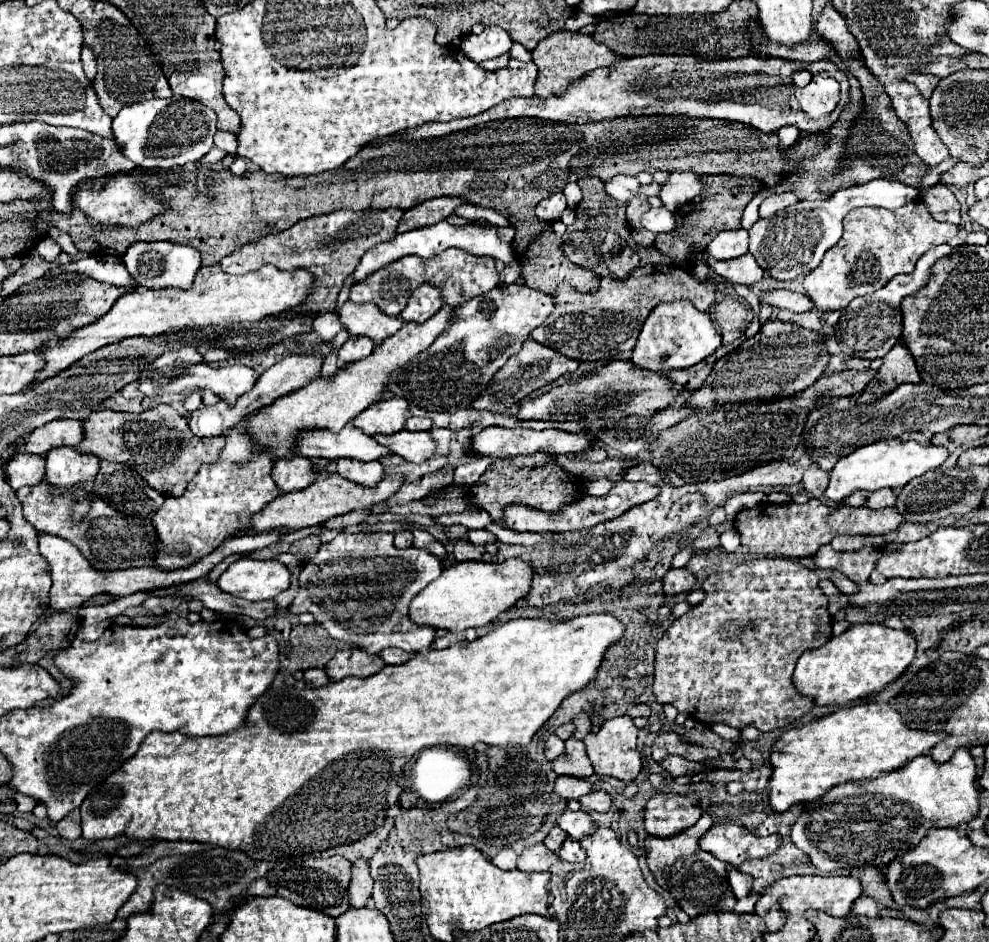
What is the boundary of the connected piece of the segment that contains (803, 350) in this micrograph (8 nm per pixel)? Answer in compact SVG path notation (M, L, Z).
M780 320L766 322L754 338L744 340L736 350L722 356L704 384L690 392L686 404L692 412L734 410L736 402L776 400L794 396L812 386L826 370L830 354L824 350L824 338L812 330Z

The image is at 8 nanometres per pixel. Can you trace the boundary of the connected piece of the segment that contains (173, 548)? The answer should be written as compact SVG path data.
M232 428L226 434L226 448L220 460L210 466L202 466L188 490L178 498L166 498L162 508L154 514L152 522L160 538L160 550L156 554L156 566L162 570L176 570L194 564L196 560L212 554L236 528L246 528L248 518L280 492L270 476L272 460L266 452L260 452L246 436L244 428Z

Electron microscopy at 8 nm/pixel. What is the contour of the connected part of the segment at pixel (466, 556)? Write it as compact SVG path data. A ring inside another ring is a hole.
M456 540L454 542L454 558L458 562L466 562L466 560L482 560L484 554L484 546L476 546L468 540Z

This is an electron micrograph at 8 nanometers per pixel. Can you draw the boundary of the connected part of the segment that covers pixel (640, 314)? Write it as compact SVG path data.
M654 264L636 268L626 278L606 276L600 280L600 290L594 294L582 294L568 286L560 286L554 298L556 310L548 316L548 348L554 348L568 358L586 362L614 358L620 352L632 350L642 324L654 306L688 298L698 306L698 310L708 310L716 292L710 282L690 278L690 274L680 266Z

